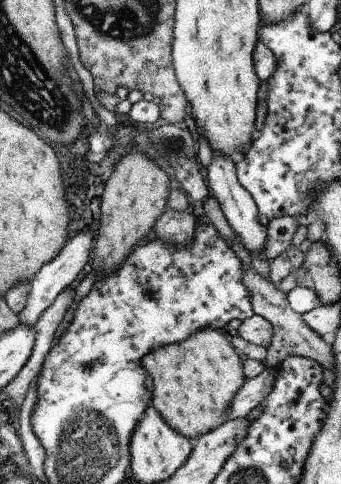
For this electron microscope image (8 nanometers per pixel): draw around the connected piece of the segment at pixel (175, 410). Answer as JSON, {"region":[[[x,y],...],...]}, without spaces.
{"region":[[[212,328],[198,330],[183,342],[168,344],[146,354],[142,358],[142,365],[153,380],[150,405],[156,408],[174,431],[191,441],[227,422],[232,400],[246,381],[243,364],[230,338],[223,331]]]}

